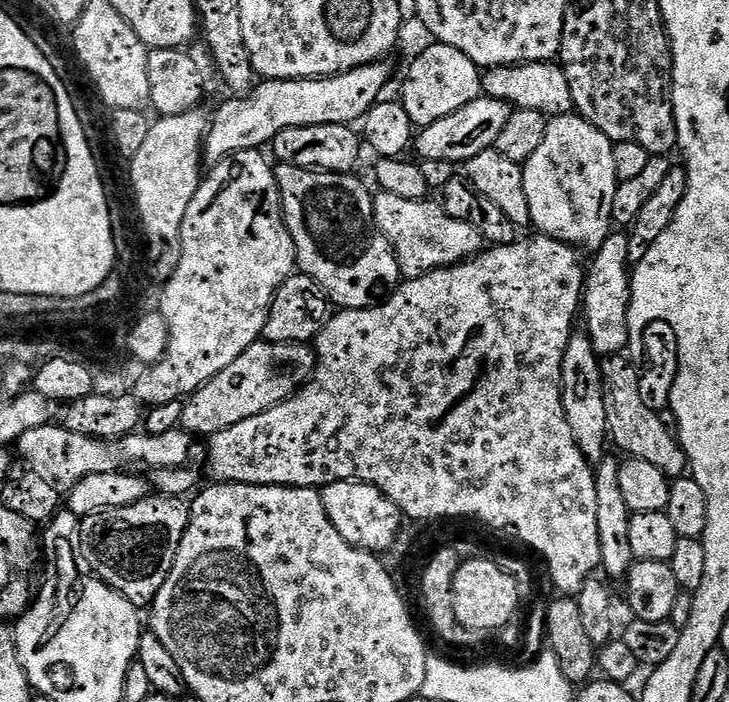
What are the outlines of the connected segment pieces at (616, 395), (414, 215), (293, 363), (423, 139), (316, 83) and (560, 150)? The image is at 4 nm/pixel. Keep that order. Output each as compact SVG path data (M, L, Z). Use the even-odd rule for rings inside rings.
M627 355L609 356L601 363L600 373L604 376L606 385L606 401L608 409L608 430L614 444L634 460L645 460L651 462L656 469L662 470L669 481L678 480L689 471L688 456L684 452L679 439L671 427L664 425L664 420L644 401L645 393L642 391L642 381L637 365Z
M381 191L375 193L374 199L376 201L376 221L380 229L387 234L397 256L400 257L400 271L405 277L415 278L425 272L433 272L435 268L451 268L454 264L462 264L466 260L471 260L481 251L482 241L478 230L474 230L472 224L454 218L439 203L432 204L431 199L398 198L398 194Z
M267 342L251 344L237 360L230 362L230 366L226 366L226 370L222 370L213 380L206 382L198 391L192 393L190 399L184 404L180 427L196 438L213 436L216 432L226 430L246 418L254 418L296 395L303 385L313 379L317 368L315 351L308 344L269 344Z
M481 95L479 100L462 106L462 110L423 129L415 137L414 152L420 155L421 161L449 160L457 166L463 165L464 161L474 158L474 154L482 154L482 150L496 146L498 134L502 134L502 129L506 127L506 122L510 122L512 114L513 109L506 101Z
M377 62L337 76L314 80L261 79L247 96L228 98L217 110L216 116L214 112L206 141L207 155L212 155L213 161L219 162L225 156L233 156L235 152L263 149L287 128L319 124L351 125L368 115L372 105L381 99L380 91L387 86L391 76L392 68L388 62Z
M579 114L554 116L548 121L542 146L522 165L531 227L577 250L599 249L614 231L612 211L617 179L613 141Z

